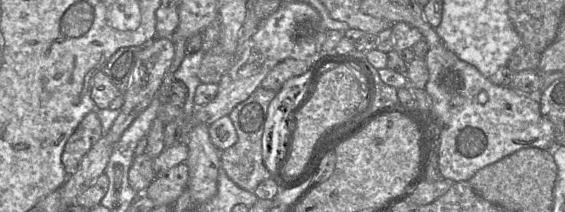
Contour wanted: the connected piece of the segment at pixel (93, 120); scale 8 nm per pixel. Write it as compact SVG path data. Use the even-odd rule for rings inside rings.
M97 111L89 112L64 146L61 161L67 176L73 175L77 171L83 156L103 135Z

